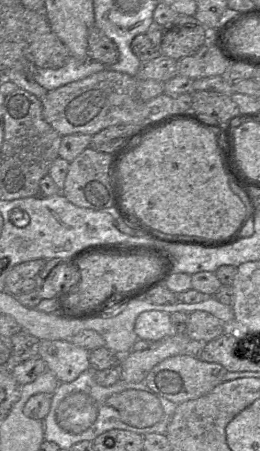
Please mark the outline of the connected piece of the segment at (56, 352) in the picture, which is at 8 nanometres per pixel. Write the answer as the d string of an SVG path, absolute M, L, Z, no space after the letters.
M69 340L40 341L38 356L60 383L70 383L90 369L89 352Z

